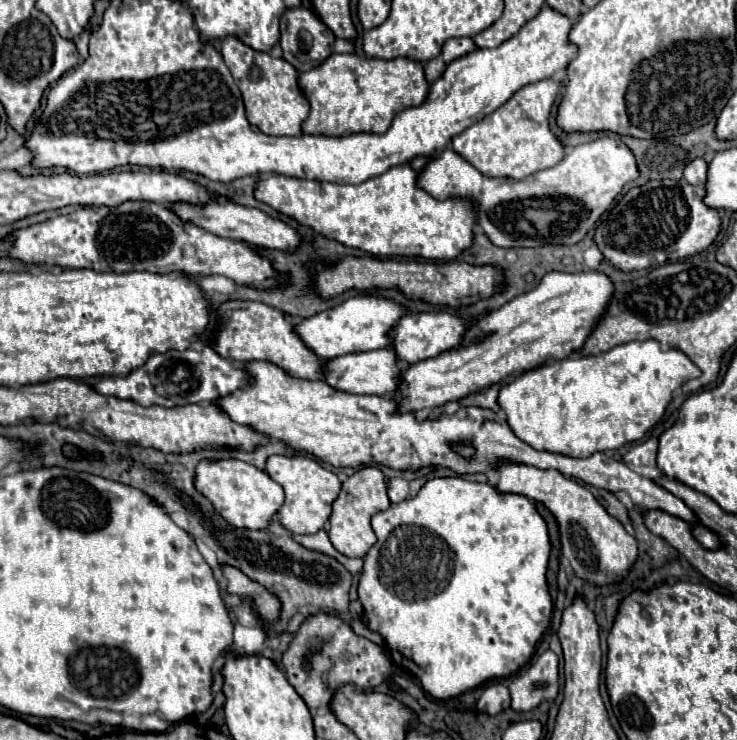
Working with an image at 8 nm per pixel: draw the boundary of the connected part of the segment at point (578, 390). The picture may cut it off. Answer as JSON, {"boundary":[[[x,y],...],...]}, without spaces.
{"boundary":[[[656,340],[628,342],[604,354],[564,358],[548,362],[536,370],[528,370],[500,390],[498,404],[506,412],[506,420],[514,434],[532,448],[586,458],[594,452],[616,450],[628,442],[640,440],[664,414],[664,408],[672,400],[672,390],[696,376],[700,376],[700,370],[680,350],[664,350]]]}

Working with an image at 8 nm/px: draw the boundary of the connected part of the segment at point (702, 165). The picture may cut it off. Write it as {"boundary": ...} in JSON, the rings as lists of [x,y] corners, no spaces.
{"boundary":[[[700,158],[700,160],[692,160],[692,164],[688,164],[688,168],[684,168],[684,180],[692,186],[704,186],[706,182],[706,160]]]}

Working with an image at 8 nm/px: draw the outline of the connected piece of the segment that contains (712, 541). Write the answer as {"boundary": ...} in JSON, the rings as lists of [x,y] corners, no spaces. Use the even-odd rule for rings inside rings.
{"boundary":[[[696,524],[696,526],[694,526],[694,536],[696,536],[696,540],[698,540],[704,548],[714,550],[714,548],[718,548],[718,546],[720,546],[718,536],[716,536],[716,534],[712,534],[708,528],[704,528],[704,526],[700,526],[700,524]]]}

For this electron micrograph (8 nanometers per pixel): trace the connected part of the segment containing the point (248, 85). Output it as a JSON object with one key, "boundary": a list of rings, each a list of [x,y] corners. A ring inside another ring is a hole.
{"boundary":[[[226,36],[220,52],[242,92],[248,122],[270,136],[300,136],[300,124],[308,116],[310,106],[298,86],[296,68],[282,58],[272,58],[270,54],[252,50],[236,36]]]}

